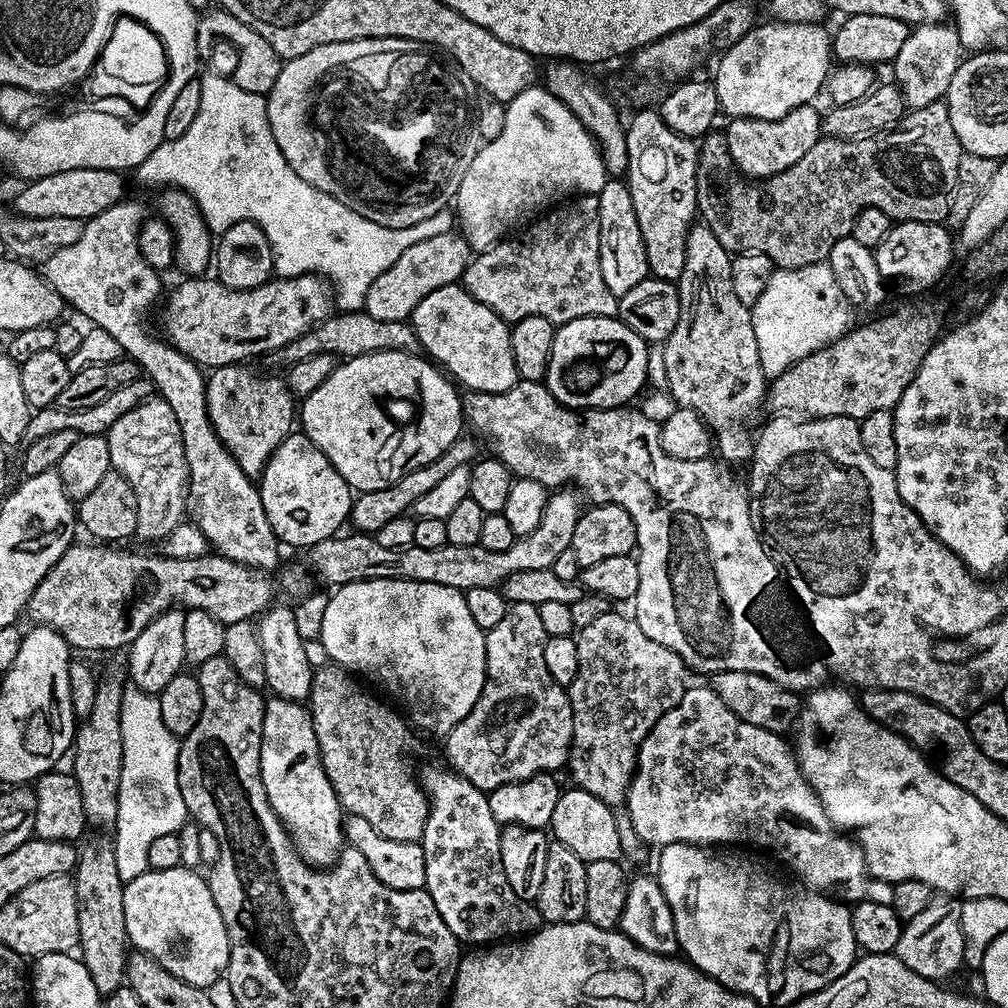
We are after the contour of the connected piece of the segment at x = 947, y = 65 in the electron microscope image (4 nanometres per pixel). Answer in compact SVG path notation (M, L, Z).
M951 23L915 25L909 31L906 42L902 42L902 50L898 50L894 61L896 67L894 80L900 87L905 105L915 110L937 103L947 93L961 59L959 34Z

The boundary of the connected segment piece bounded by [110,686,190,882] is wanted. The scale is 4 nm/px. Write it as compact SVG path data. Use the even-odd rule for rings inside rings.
M128 686L122 694L120 711L122 726L122 778L120 779L120 815L115 825L116 841L111 841L114 862L125 882L138 878L146 871L150 844L166 834L177 834L190 817L184 807L182 790L176 785L176 753L178 738L166 730L166 722L160 720L159 695Z

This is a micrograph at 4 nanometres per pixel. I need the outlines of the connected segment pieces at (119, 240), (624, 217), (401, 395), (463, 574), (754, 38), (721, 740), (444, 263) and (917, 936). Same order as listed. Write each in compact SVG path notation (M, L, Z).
M131 198L102 210L102 214L84 221L84 232L76 242L43 257L42 275L69 309L77 308L89 320L89 325L106 330L106 334L118 342L121 353L138 365L141 373L152 381L159 399L165 400L170 410L174 410L178 430L182 430L188 467L184 511L190 523L208 539L211 551L271 573L280 560L282 545L270 526L270 518L266 518L260 490L253 477L246 475L242 466L234 462L218 434L214 434L206 406L205 373L173 344L148 333L144 315L161 296L157 269L148 265L146 258L142 258L142 250L138 250L138 230L145 218L143 206Z
M620 178L604 181L600 197L600 261L602 279L606 282L610 294L621 296L626 290L638 286L638 282L648 279L646 246L642 242L642 230L638 230L638 214L634 214L634 202L630 198L627 183Z
M371 352L337 363L330 378L326 378L318 390L303 397L301 404L304 405L298 408L298 424L310 442L314 442L314 446L330 458L334 470L346 478L353 490L357 493L373 492L398 482L410 470L434 462L438 454L442 454L462 435L466 421L462 396L456 391L457 385L423 355Z
M572 490L553 491L546 502L546 510L542 510L542 522L538 522L538 527L530 530L530 534L517 536L514 546L506 550L486 550L480 543L474 546L446 543L438 546L438 550L422 550L415 546L391 548L378 543L375 535L353 531L352 536L337 534L312 545L306 552L306 564L317 581L320 579L331 586L363 580L417 580L461 590L474 586L495 588L503 585L510 574L522 574L522 570L551 569L554 561L572 547L574 526L578 526L582 511L579 499L581 497Z
M757 23L734 46L723 49L714 83L725 117L777 120L803 104L812 104L827 85L834 64L832 36L815 24Z
M710 686L689 687L684 697L646 734L636 755L636 773L628 787L626 813L638 839L645 845L702 844L740 846L753 844L773 852L799 883L817 890L845 888L843 899L859 902L868 890L864 851L851 835L830 822L818 794L806 782L795 751L779 732L742 722Z
M453 230L446 234L434 234L434 238L426 238L405 250L402 258L386 270L386 274L378 274L366 290L366 302L363 311L370 314L370 318L382 318L386 322L408 320L412 311L426 298L426 294L434 294L447 284L455 284L463 277L468 269L470 249L459 231Z
M933 894L930 902L926 902L914 918L904 924L902 934L898 938L895 956L914 974L922 974L922 978L944 982L947 976L955 974L964 964L964 939L962 938L962 922L960 921L961 901L947 894Z

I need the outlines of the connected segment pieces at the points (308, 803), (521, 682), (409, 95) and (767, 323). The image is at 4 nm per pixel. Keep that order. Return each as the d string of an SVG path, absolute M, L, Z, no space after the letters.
M272 698L265 703L260 773L272 812L287 828L296 853L314 868L331 868L346 846L342 809L322 766L311 711L301 701Z
M530 602L509 604L506 618L502 618L502 622L498 622L498 626L487 629L484 637L486 642L486 682L482 686L482 694L478 698L478 702L474 702L474 710L470 710L470 714L466 714L466 718L462 718L462 722L458 722L458 726L454 726L454 730L450 730L443 741L443 744L445 743L444 752L448 755L449 762L447 761L447 763L450 765L451 771L455 772L457 776L474 782L474 786L478 786L478 790L490 793L498 786L506 786L510 782L518 782L541 774L556 774L559 773L559 768L563 769L568 763L568 750L572 747L572 707L568 701L565 685L554 682L554 678L550 678L550 670L546 670L545 639L542 618L538 618L538 607Z
M406 38L364 40L364 56L378 54L378 52L386 54L386 86L388 86L388 80L390 80L388 64L394 62L398 56L402 56L402 54L424 56L426 64L424 64L424 68L414 72L404 86L400 84L396 88L376 88L362 74L352 70L352 40L350 42L334 42L326 46L318 46L298 58L281 63L278 82L274 82L274 86L269 90L266 97L270 130L273 131L274 141L278 144L278 149L282 150L286 162L290 164L294 174L298 174L298 178L302 178L302 182L310 182L310 186L338 198L338 202L350 206L350 210L358 210L358 214L362 214L362 218L370 218L370 222L378 222L387 228L414 226L418 222L422 222L422 218L430 218L434 214L438 214L438 210L448 208L455 201L456 192L462 186L462 178L466 178L466 170L470 170L470 162L474 162L476 149L482 143L477 135L477 121L474 119L473 112L474 85L470 77L462 70L462 66L458 66L455 58L449 56L447 52L443 52L441 48L435 48L432 44L407 40Z
M827 262L811 264L801 268L776 268L770 278L766 290L762 290L762 298L751 305L754 322L754 338L758 338L758 358L765 377L781 376L792 364L806 358L813 350L839 340L845 332L853 327L853 305L849 304L846 294L842 294L842 286L834 278L834 270L830 270Z

